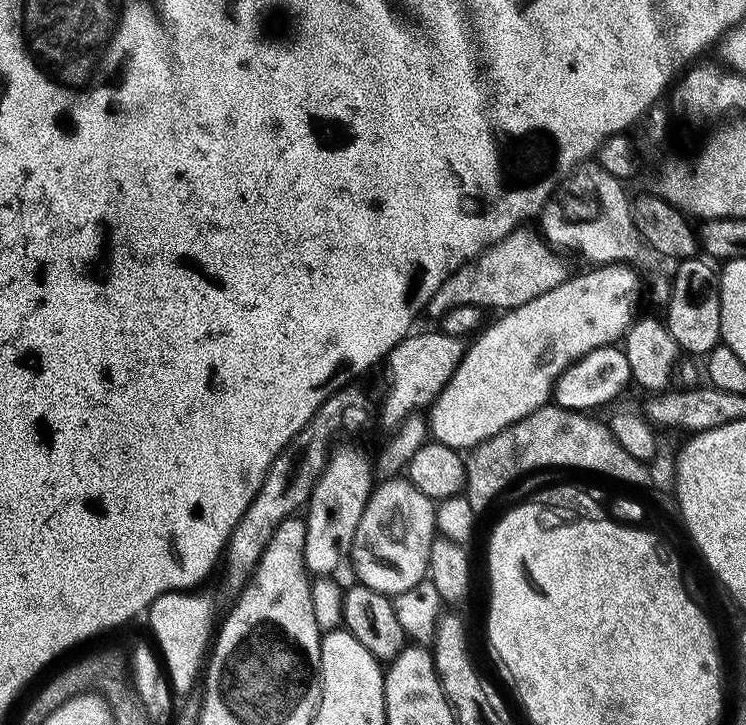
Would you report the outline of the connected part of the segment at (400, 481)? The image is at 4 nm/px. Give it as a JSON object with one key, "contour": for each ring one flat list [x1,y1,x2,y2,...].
{"contour":[[395,478,377,483,372,493,368,495,364,513,352,539,350,560,352,556,352,564,356,567,355,579,370,590,378,590,389,598,410,590,426,579,429,575,431,544,438,536,436,510,437,505,434,501,426,494,422,494,422,490,414,487,407,478]]}

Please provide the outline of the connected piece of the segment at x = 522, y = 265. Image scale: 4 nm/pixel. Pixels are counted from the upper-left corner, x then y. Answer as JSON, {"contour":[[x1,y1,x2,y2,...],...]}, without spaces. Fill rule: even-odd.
{"contour":[[532,226,515,228,506,238,502,238,497,244,491,244,458,271,451,272,428,301,426,311,433,318,439,318,446,310,467,304,481,310,517,308,538,298,538,294,546,294,546,290,554,290,554,286,567,280,570,269,556,257,559,255,543,235,535,227,528,227]]}

